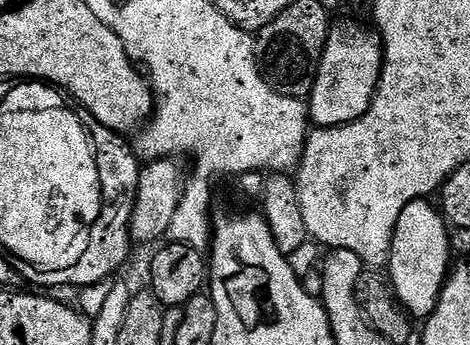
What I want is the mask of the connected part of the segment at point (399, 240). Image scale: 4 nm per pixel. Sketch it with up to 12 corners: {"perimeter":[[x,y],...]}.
{"perimeter":[[428,198],[402,208],[386,267],[400,305],[432,315],[453,265]]}

